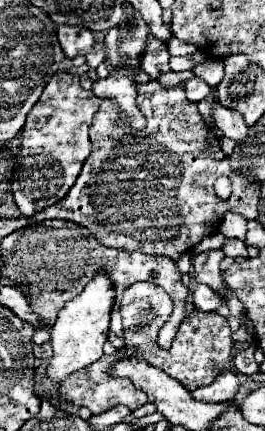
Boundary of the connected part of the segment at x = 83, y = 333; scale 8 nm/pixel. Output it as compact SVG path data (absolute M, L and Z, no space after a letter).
M99 273L79 297L69 301L61 311L51 327L51 347L53 355L49 357L47 363L47 377L53 383L63 383L71 373L89 367L103 355L103 343L107 341L107 331L109 331L109 313L113 307L115 291L111 281L105 277L105 273Z

